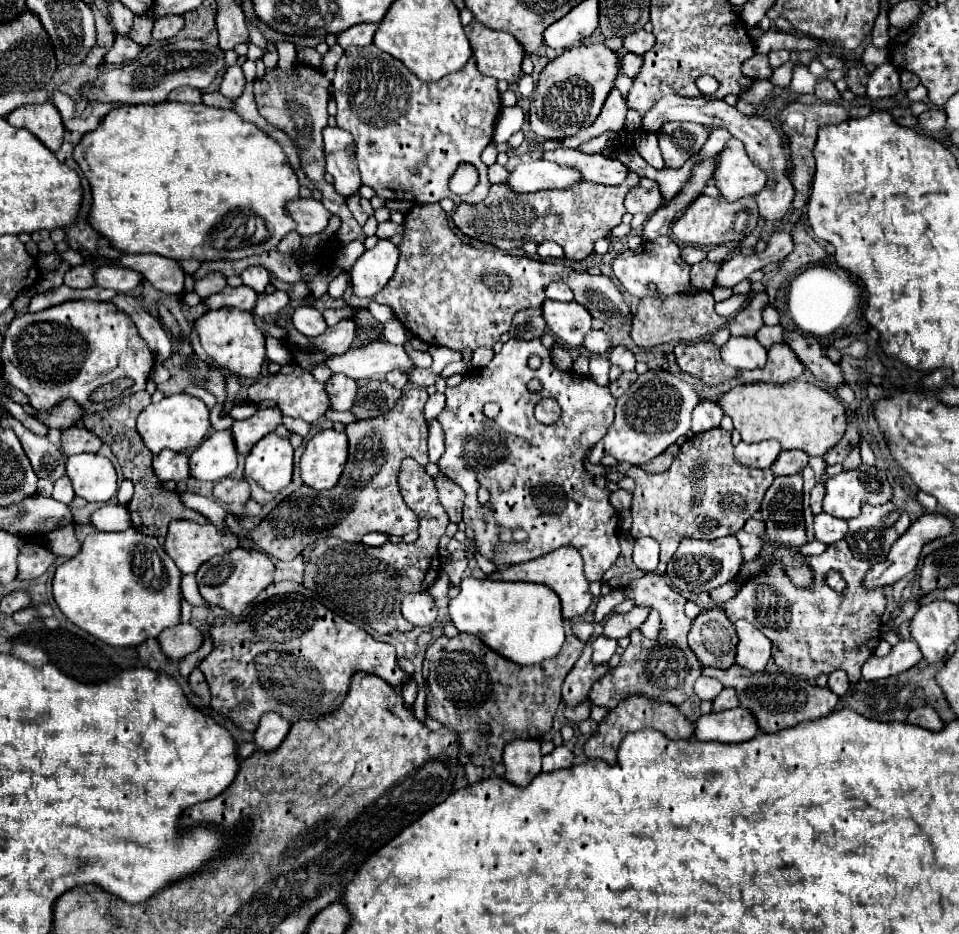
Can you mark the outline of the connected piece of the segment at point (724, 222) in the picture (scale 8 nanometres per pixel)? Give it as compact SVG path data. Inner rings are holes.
M698 195L690 207L674 221L672 233L684 245L698 245L698 247L716 247L730 241L740 243L746 235L750 235L758 223L758 207L754 197L744 197L736 203L728 203L724 199L714 199L706 195Z

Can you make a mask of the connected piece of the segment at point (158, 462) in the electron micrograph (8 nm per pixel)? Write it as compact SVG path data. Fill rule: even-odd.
M164 449L160 455L156 455L152 467L160 481L184 481L190 477L188 457L170 449Z

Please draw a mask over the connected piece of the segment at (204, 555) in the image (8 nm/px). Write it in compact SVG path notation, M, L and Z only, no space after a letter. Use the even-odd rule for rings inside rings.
M176 521L168 525L168 535L164 549L174 559L178 569L186 573L196 573L196 569L214 555L232 551L238 547L236 533L222 533L216 525Z

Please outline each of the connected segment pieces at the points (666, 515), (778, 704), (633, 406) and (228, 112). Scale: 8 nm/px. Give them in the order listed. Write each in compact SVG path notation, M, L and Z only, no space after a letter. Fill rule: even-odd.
M708 429L704 433L694 435L682 447L672 467L660 475L650 475L642 467L630 467L628 477L636 481L634 501L632 501L632 527L630 533L634 539L638 537L654 537L660 543L660 561L668 563L678 547L678 543L686 537L694 539L718 539L726 535L734 535L742 529L746 519L750 519L762 503L762 497L770 483L774 481L774 473L770 469L750 469L738 465L734 461L730 433L726 429Z
M734 665L732 669L726 669L726 671L702 667L702 675L714 677L724 687L736 689L738 695L740 695L740 703L746 709L752 709L758 725L766 733L776 733L776 731L794 727L794 725L804 723L804 721L826 717L834 711L834 707L838 703L838 697L828 687L818 687L804 677L796 677L796 675L790 675L790 673L786 675L782 671L778 671L778 673L766 673L766 671L752 673L744 667Z
M648 371L640 375L630 389L618 399L616 419L608 433L592 447L590 463L598 465L602 457L610 455L620 463L644 465L658 457L672 443L676 443L690 429L692 409L698 405L696 389L668 371Z
M170 101L156 105L120 105L112 109L94 131L80 139L72 157L92 189L88 223L104 235L114 249L124 253L158 253L174 261L192 257L198 261L236 261L272 251L280 239L296 227L284 205L300 197L300 183L292 165L272 137L238 117L232 109ZM240 225L248 227L246 237L236 235Z

